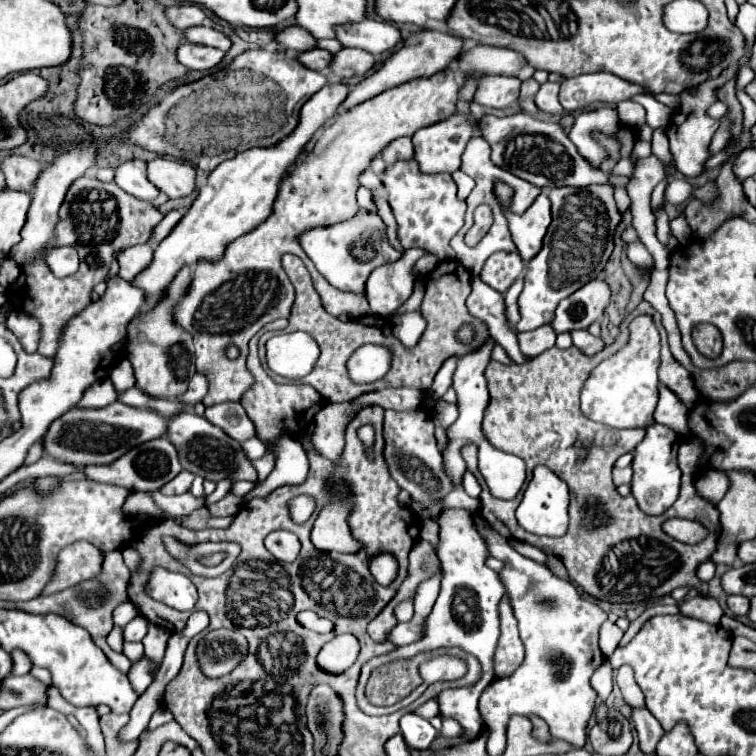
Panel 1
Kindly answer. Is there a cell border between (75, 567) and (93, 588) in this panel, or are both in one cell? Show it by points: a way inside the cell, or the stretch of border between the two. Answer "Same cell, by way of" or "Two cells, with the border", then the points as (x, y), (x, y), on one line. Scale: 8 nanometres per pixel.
Two cells, with the border (43, 594), (45, 596), (51, 595), (96, 577), (96, 575), (100, 574), (104, 557)

